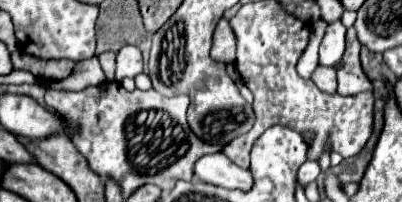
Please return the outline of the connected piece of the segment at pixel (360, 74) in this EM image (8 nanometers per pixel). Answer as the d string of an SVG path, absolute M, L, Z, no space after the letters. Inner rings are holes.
M348 28L346 32L346 52L342 62L342 72L338 72L338 94L354 96L358 92L372 90L372 82L368 80L360 64L360 42L354 28Z

